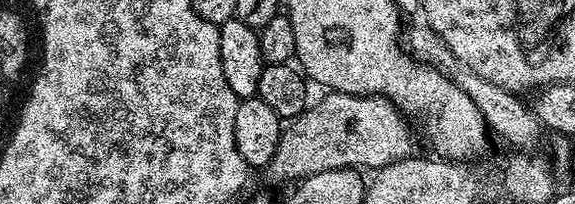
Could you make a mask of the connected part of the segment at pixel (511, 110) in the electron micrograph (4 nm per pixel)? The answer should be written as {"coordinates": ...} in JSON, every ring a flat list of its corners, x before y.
{"coordinates":[[427,24,419,25,411,30,409,36,408,33,406,36,406,44,412,56,419,59,420,62,435,66,447,73,451,81,458,84,462,92,466,93,474,104,477,104,484,122,495,135,497,133,510,145,516,147,514,149,523,153,528,154,535,151,534,148,539,146,542,133,544,133,544,127,537,120,535,111,530,109,529,105,527,108,519,95,509,93,508,90,502,89,500,85,494,84,488,78,479,76,470,67,462,65,446,46,445,41,433,29,430,29]]}

